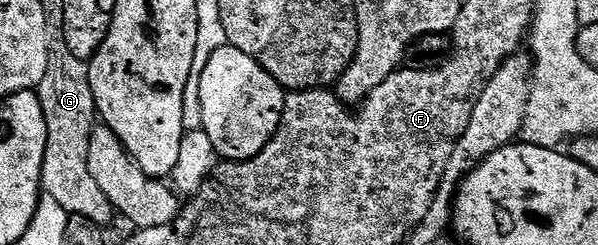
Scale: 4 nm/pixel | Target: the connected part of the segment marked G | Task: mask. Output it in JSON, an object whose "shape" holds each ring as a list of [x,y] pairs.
{"shape":[[[59,42],[53,48],[48,73],[44,73],[44,81],[40,81],[36,94],[46,118],[46,148],[42,150],[43,192],[50,195],[52,201],[57,201],[65,209],[67,215],[88,217],[88,221],[92,221],[97,227],[109,228],[109,223],[116,219],[114,206],[108,201],[108,197],[104,197],[104,189],[100,189],[100,185],[96,185],[92,172],[88,170],[88,145],[90,144],[90,135],[96,126],[89,66],[83,60],[72,57],[68,45]]]}

